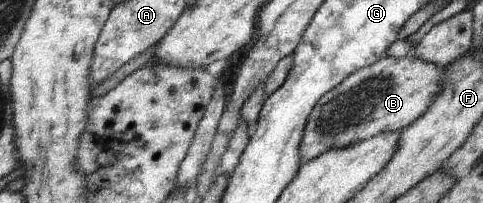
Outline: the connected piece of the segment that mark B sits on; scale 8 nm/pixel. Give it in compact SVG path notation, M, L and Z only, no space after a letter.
M411 52L402 58L386 56L374 66L356 70L312 110L301 146L302 161L314 160L328 150L346 148L384 132L404 130L428 112L447 84L447 68L424 62Z

